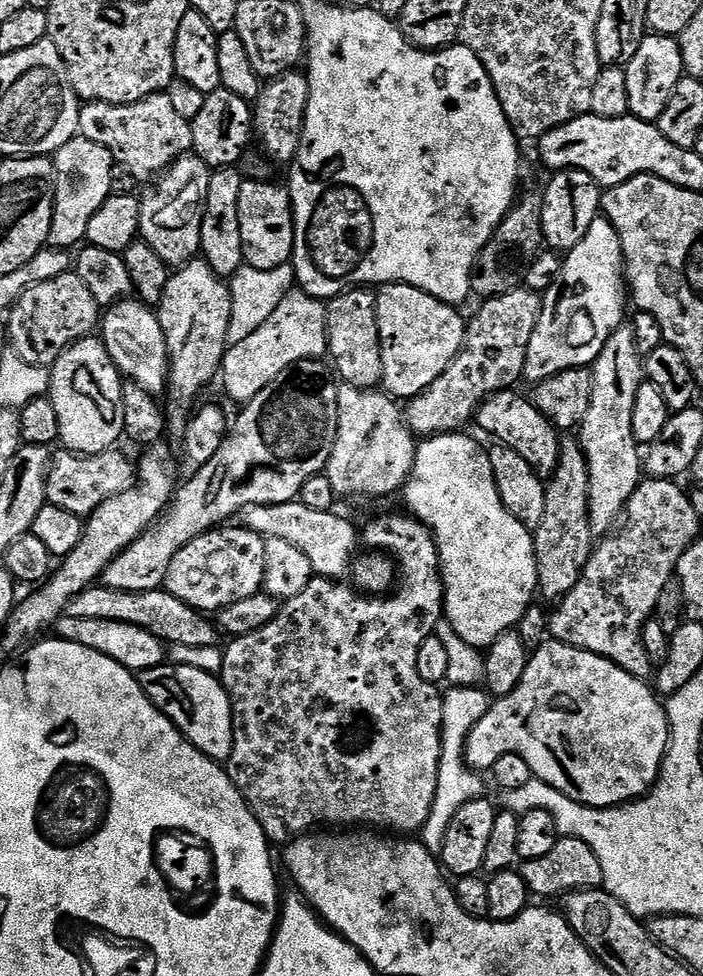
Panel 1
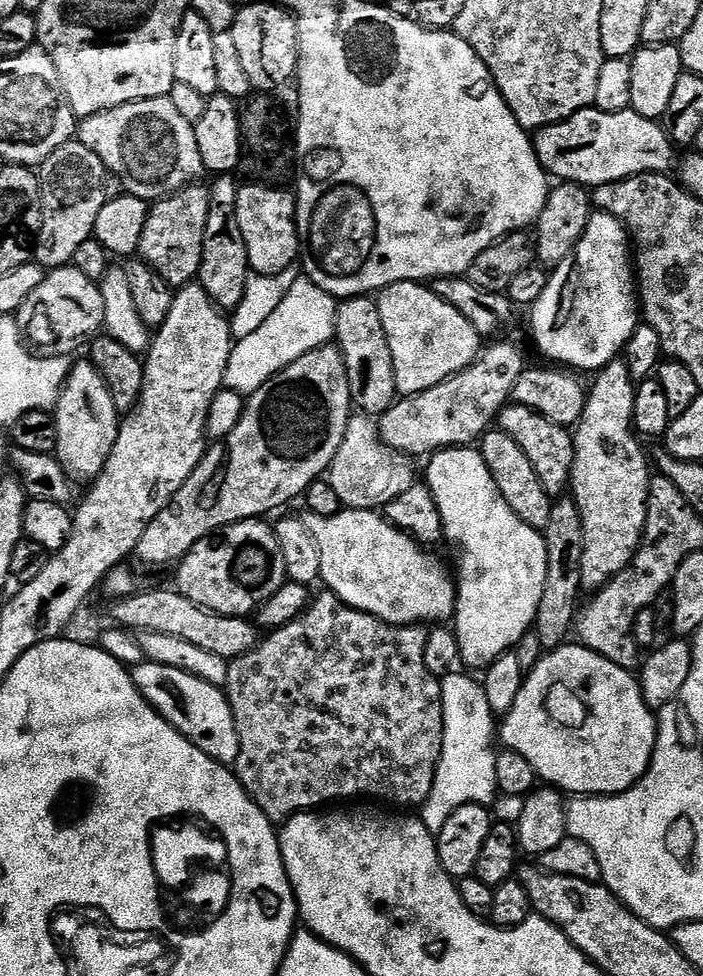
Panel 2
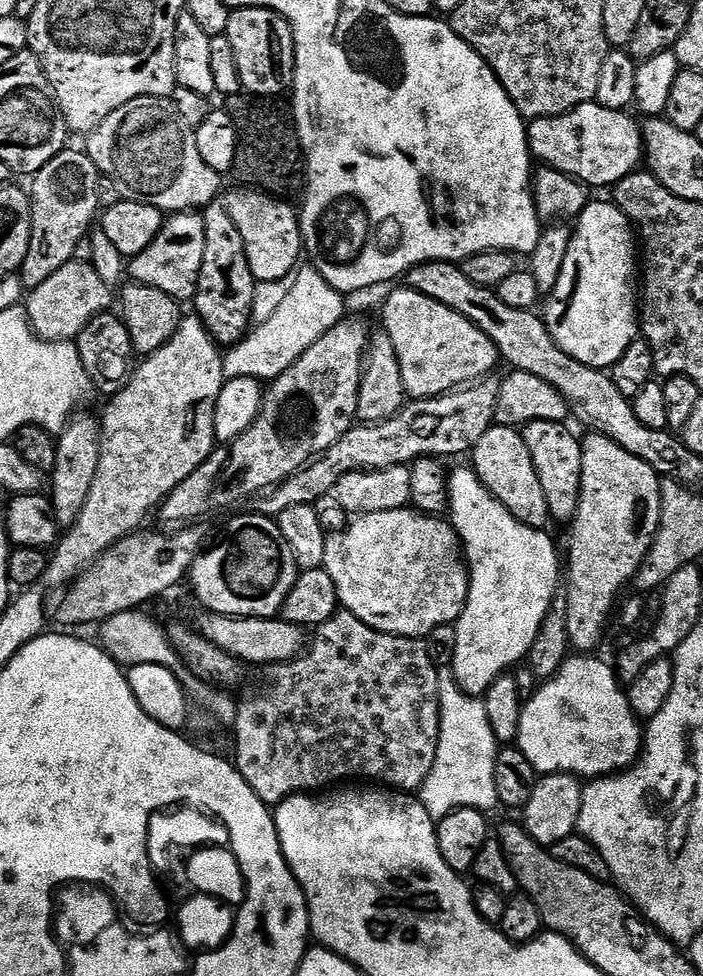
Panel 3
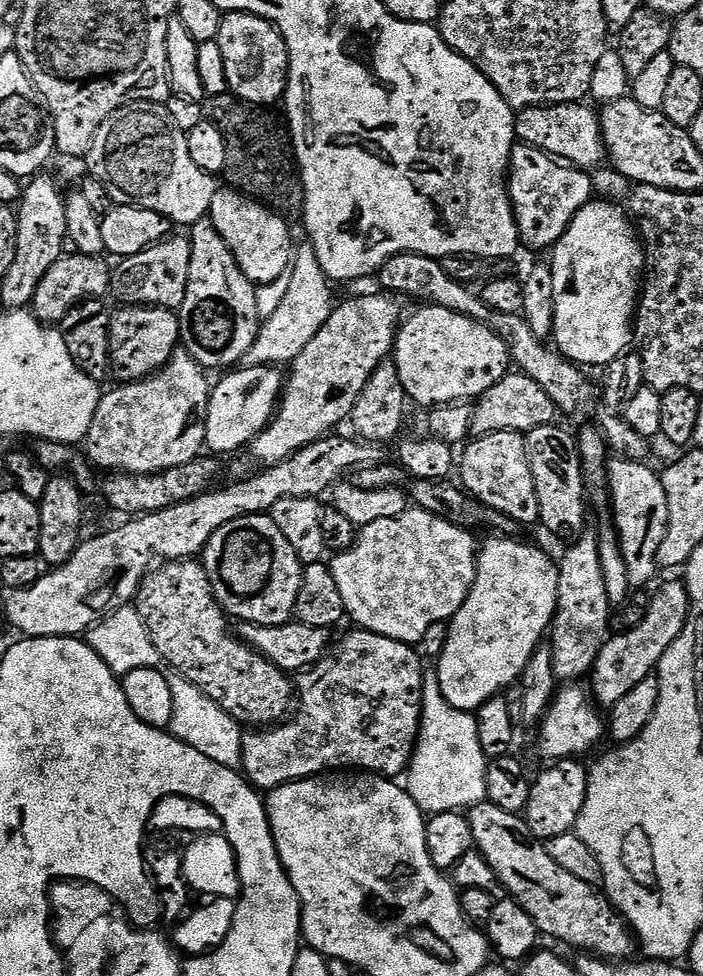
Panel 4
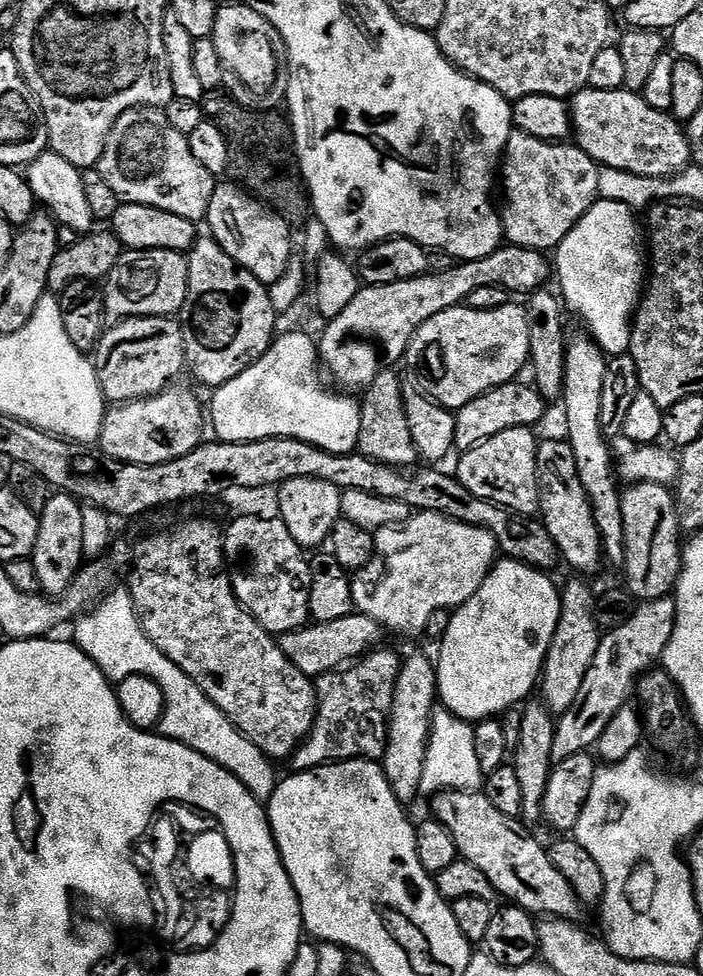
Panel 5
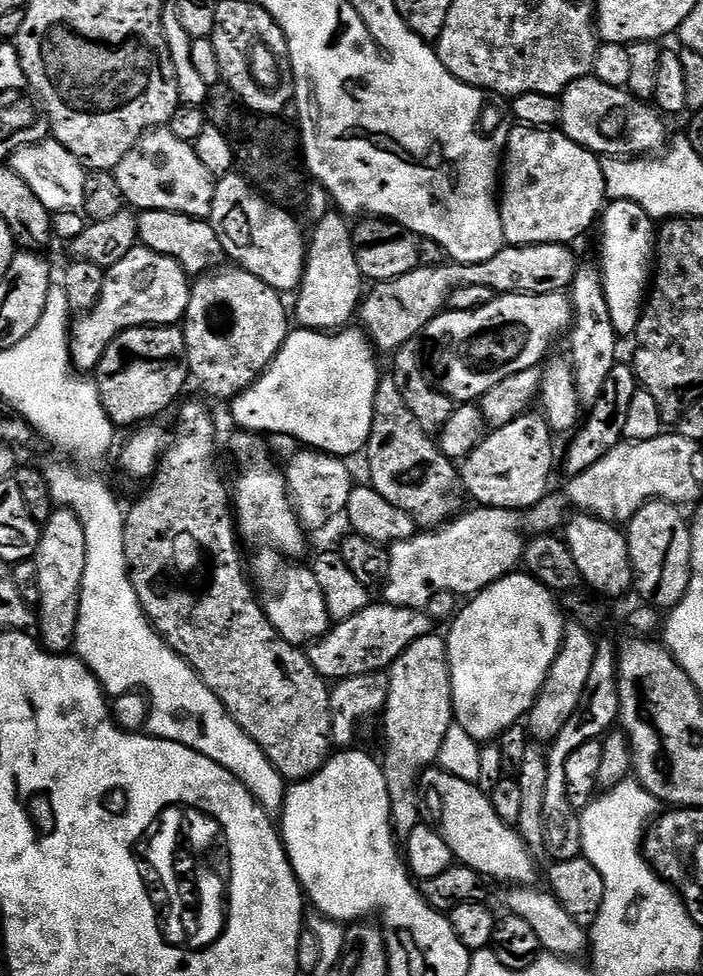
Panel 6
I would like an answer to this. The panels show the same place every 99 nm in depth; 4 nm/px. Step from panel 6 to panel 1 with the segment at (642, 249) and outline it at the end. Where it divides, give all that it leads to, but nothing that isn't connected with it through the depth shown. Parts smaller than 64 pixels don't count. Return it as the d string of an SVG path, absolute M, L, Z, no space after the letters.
M598 218L586 230L586 238L564 256L558 282L543 293L544 305L526 350L523 379L541 384L559 372L591 366L606 342L622 327L626 304L626 265L618 230L607 218Z

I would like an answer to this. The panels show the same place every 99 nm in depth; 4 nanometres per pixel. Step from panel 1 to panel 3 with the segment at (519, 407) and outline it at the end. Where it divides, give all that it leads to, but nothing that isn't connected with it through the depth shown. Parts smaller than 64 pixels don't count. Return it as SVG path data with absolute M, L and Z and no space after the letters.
M535 420L523 425L522 435L526 442L526 450L530 450L530 458L534 462L534 470L538 474L538 482L542 486L542 494L546 496L549 517L553 521L570 522L578 510L580 497L580 475L582 474L582 440L568 429L564 422Z

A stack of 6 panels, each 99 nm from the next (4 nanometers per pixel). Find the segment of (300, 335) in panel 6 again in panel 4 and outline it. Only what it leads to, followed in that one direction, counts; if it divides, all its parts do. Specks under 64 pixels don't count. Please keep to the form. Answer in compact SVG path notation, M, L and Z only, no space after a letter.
M240 366L221 375L224 377L217 384L215 381L208 397L206 414L204 442L209 453L220 454L216 452L236 452L239 448L247 449L257 434L271 424L286 387L285 373L280 372L283 371L276 366Z

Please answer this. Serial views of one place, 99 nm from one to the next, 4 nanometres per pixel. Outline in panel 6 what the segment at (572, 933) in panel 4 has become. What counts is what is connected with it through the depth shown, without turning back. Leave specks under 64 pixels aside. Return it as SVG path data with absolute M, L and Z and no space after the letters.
M429 770L424 773L422 784L423 811L432 815L431 823L444 837L459 863L474 869L489 881L505 880L508 886L537 883L537 861L532 851L513 825L498 818L489 793L481 789L479 783L451 776L447 770Z

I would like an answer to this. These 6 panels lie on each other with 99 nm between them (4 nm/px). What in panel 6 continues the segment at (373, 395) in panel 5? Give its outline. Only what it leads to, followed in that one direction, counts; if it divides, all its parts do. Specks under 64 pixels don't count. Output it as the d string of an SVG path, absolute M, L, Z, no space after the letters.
M381 379L374 398L374 422L366 449L368 472L372 475L370 484L390 506L406 510L420 530L435 530L449 523L465 507L457 465L432 439L406 404L394 379Z

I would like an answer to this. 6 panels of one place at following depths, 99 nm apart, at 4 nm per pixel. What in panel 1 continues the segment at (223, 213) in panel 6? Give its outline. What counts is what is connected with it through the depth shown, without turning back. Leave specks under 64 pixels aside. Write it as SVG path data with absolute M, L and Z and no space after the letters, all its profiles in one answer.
M245 179L238 194L238 222L242 225L242 250L247 267L274 270L289 263L294 250L294 214L287 187L266 180Z

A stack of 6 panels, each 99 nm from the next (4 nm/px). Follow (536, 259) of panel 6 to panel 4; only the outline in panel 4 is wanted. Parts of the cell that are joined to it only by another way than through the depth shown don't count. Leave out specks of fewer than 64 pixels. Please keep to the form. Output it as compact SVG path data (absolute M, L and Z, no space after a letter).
M391 295L360 296L357 300L348 300L345 304L337 303L333 307L329 320L310 339L308 345L298 354L296 360L291 362L290 375L286 380L286 387L282 399L277 407L276 415L271 424L264 431L257 434L250 445L250 453L260 466L271 466L290 458L307 444L322 440L329 435L340 423L351 417L354 406L368 385L368 379L375 374L377 368L393 355L396 346L396 334L400 330L402 315L397 301Z

